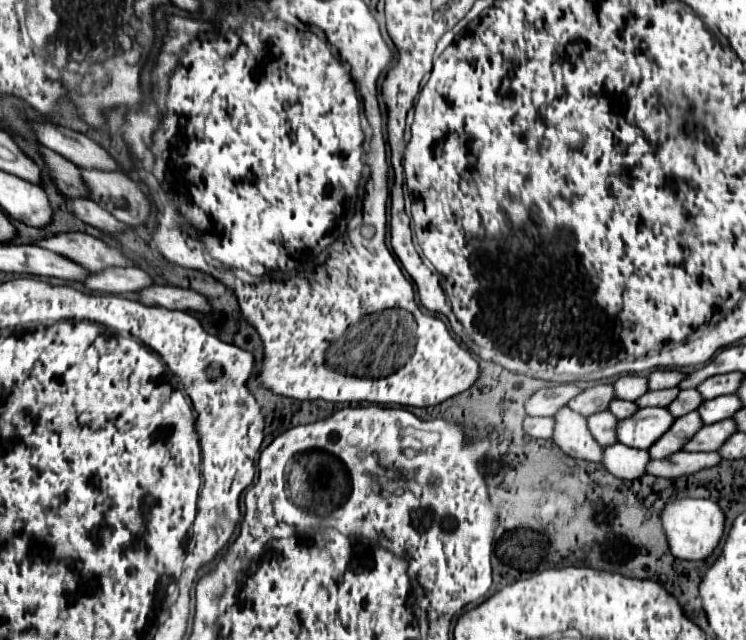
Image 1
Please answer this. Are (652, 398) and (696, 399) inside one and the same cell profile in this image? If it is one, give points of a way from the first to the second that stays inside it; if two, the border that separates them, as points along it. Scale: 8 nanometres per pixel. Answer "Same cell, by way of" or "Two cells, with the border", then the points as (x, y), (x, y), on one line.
Two cells, with the border (667, 407), (667, 405), (672, 404), (672, 402), (676, 400), (678, 394), (681, 392), (681, 389)

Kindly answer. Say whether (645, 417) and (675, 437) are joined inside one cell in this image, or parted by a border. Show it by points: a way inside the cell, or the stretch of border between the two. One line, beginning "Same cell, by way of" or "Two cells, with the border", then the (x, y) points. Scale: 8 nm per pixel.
Two cells, with the border (648, 450), (658, 440), (660, 440), (660, 438), (664, 436), (666, 432), (668, 432), (669, 427), (672, 427), (673, 421), (676, 421), (676, 418)

